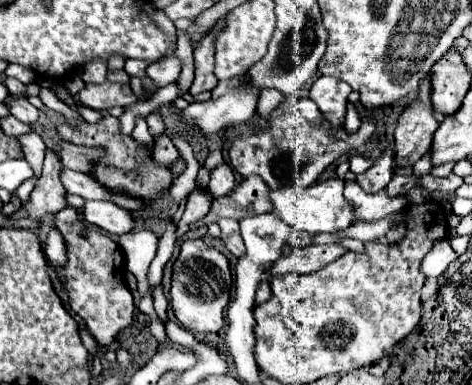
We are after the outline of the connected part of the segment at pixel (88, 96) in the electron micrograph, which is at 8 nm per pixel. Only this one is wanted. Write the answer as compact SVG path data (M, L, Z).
M87 83L81 91L79 91L79 103L89 107L89 109L95 109L95 111L105 111L109 107L127 107L127 105L133 105L137 103L137 97L135 93L131 91L131 85L129 83Z

